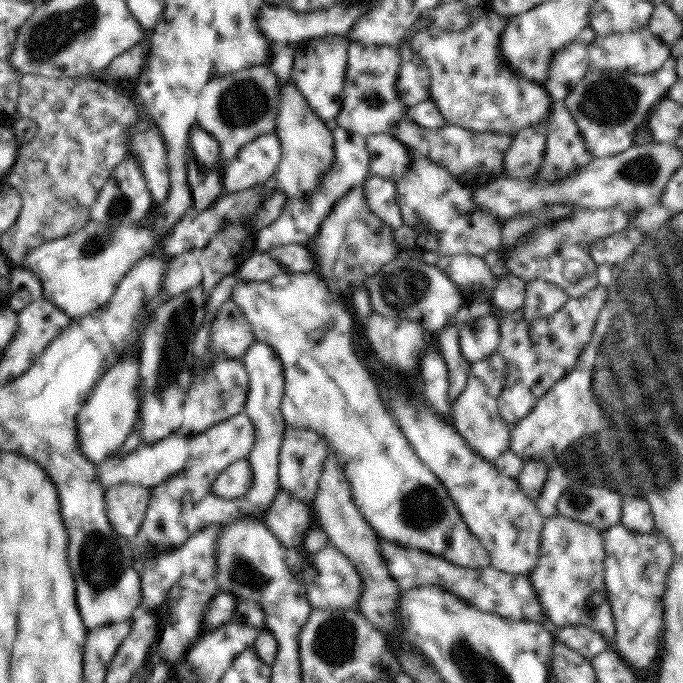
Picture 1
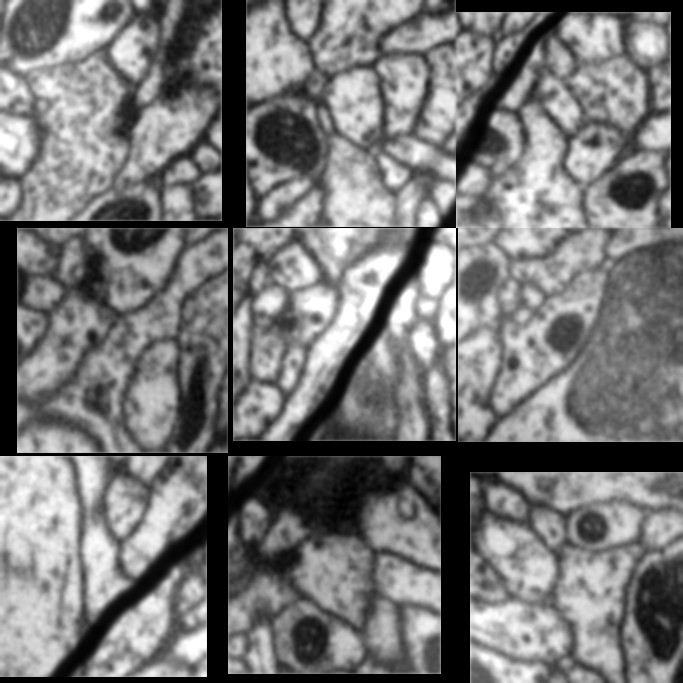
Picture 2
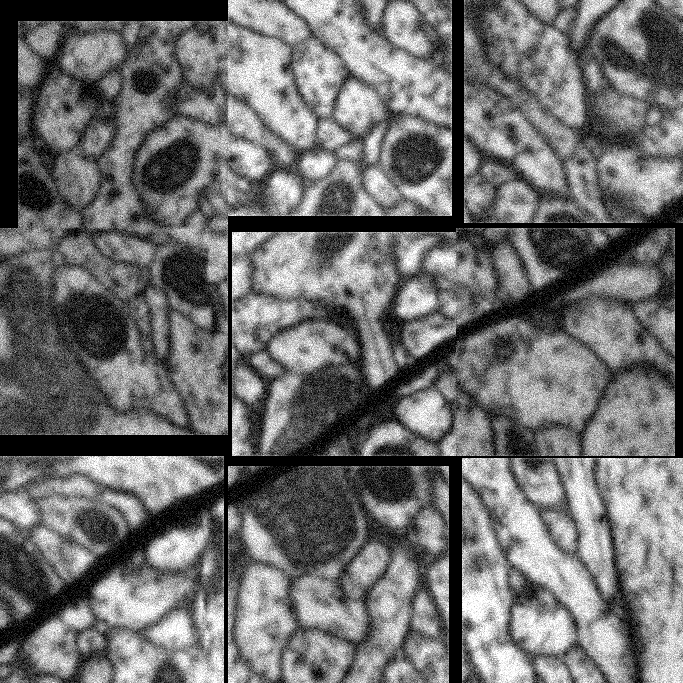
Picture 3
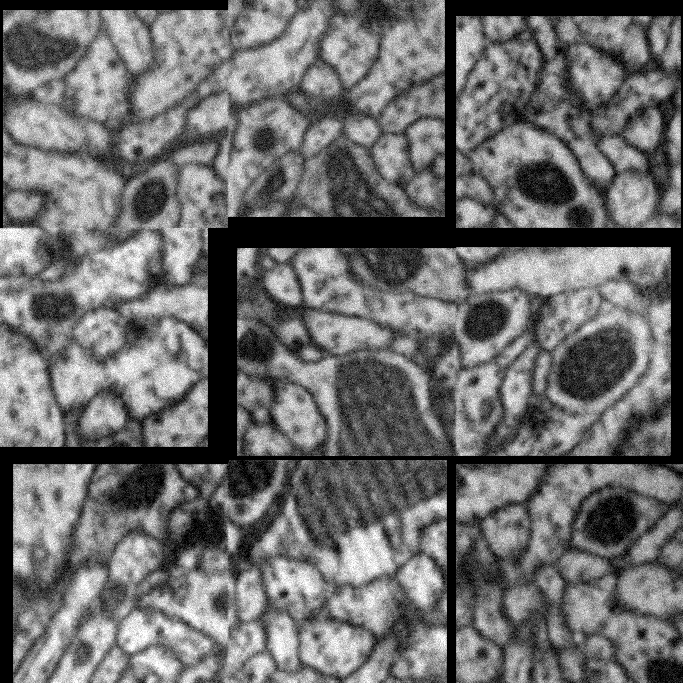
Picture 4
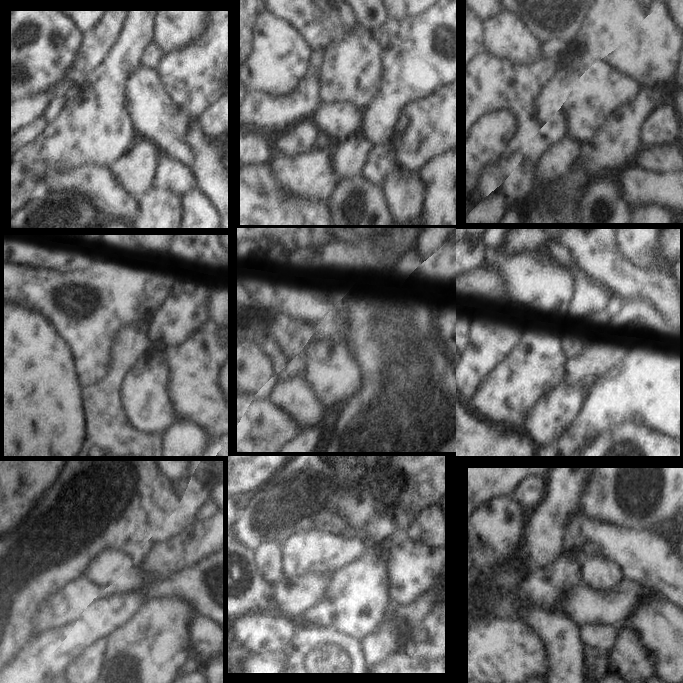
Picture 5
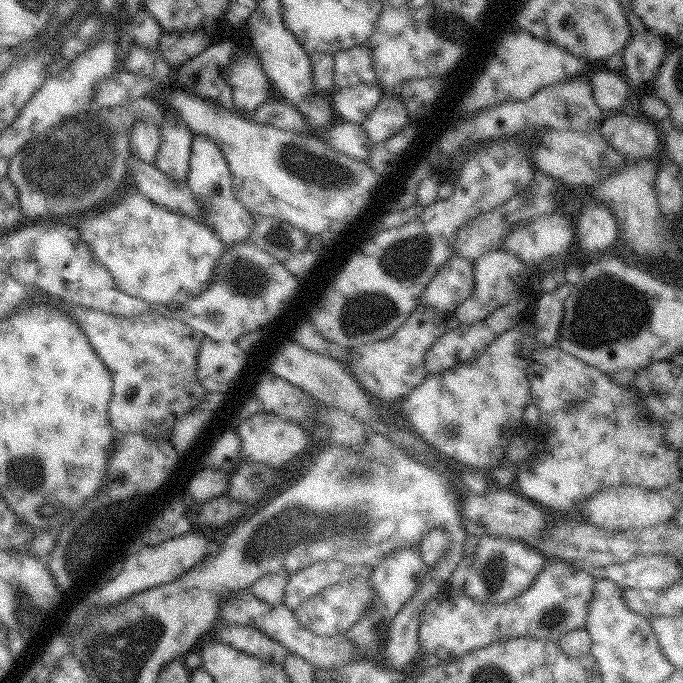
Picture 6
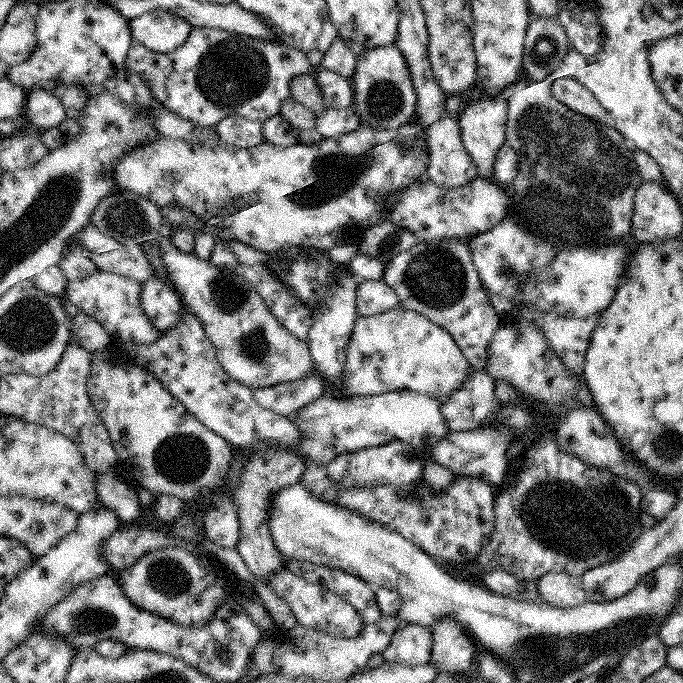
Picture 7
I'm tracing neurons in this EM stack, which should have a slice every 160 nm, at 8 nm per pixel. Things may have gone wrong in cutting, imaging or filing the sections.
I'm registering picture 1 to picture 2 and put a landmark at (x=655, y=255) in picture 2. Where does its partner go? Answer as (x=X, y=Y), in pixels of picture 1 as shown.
(x=668, y=261)

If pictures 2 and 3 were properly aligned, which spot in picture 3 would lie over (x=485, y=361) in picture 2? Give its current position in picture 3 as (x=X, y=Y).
(x=191, y=362)

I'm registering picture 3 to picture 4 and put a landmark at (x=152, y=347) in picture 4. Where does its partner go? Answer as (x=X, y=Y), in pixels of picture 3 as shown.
(x=489, y=351)

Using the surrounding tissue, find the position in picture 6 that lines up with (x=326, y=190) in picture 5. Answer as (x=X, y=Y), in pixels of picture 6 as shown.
(x=336, y=164)

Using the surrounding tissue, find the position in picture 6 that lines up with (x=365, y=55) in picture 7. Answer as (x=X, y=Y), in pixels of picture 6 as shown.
(x=334, y=65)

